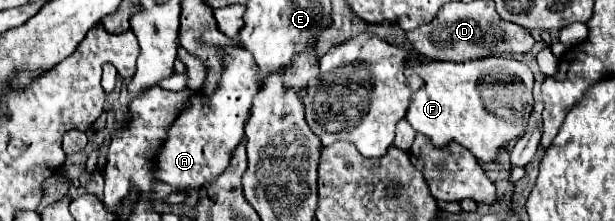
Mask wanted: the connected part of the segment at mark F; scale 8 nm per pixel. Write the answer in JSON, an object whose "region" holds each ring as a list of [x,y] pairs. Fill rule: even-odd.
{"region":[[[500,56],[466,61],[466,63],[424,61],[420,65],[410,65],[406,69],[406,75],[414,75],[414,73],[424,79],[424,85],[410,97],[406,119],[414,127],[414,131],[430,137],[436,147],[456,141],[462,147],[470,149],[476,159],[492,161],[498,149],[502,149],[506,143],[510,143],[512,139],[518,139],[524,133],[534,105],[534,99],[532,99],[534,75],[523,62]]]}

